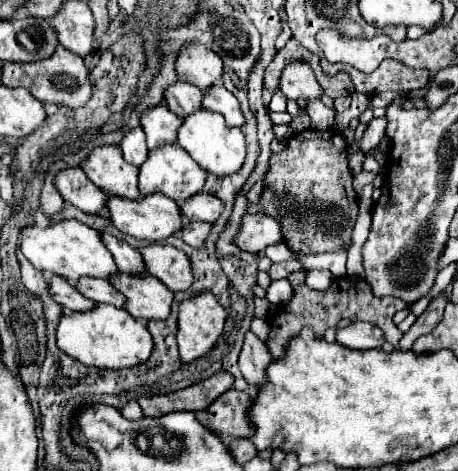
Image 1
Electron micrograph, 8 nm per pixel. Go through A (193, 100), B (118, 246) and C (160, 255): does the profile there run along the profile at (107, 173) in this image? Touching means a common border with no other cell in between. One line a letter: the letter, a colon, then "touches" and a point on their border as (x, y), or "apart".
A: apart
B: apart
C: apart

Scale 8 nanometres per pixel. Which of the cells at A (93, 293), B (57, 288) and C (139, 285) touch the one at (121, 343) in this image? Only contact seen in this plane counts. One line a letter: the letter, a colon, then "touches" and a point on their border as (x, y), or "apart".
A: touches (110, 304)
B: touches (86, 310)
C: touches (133, 316)

